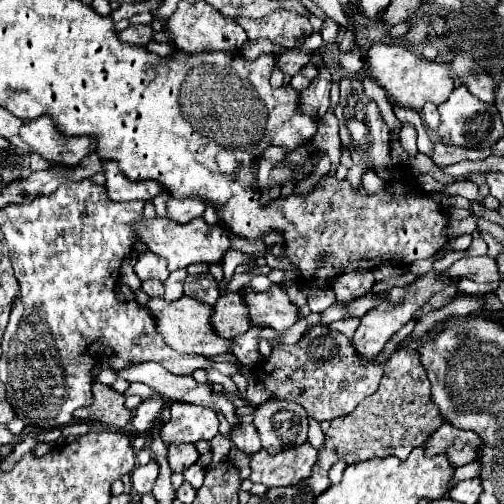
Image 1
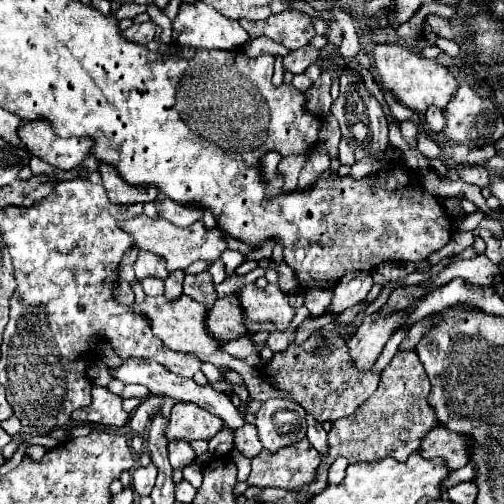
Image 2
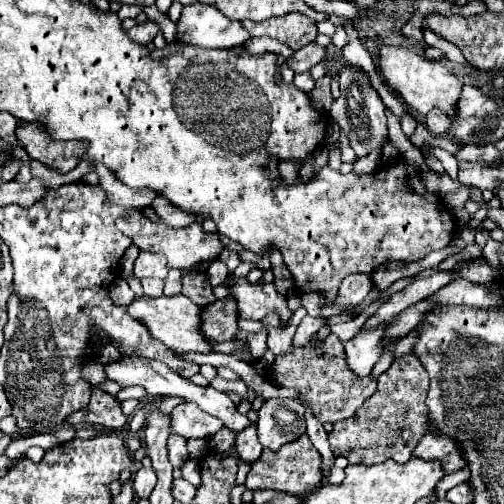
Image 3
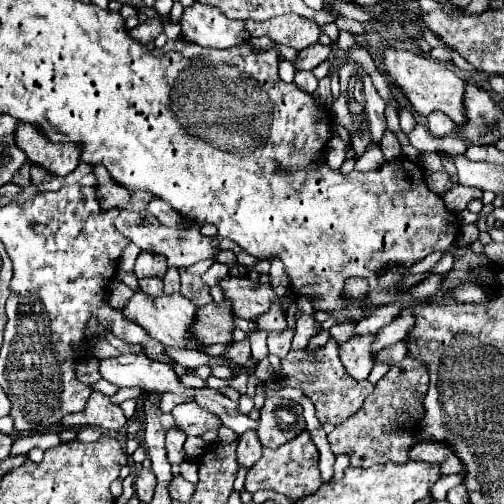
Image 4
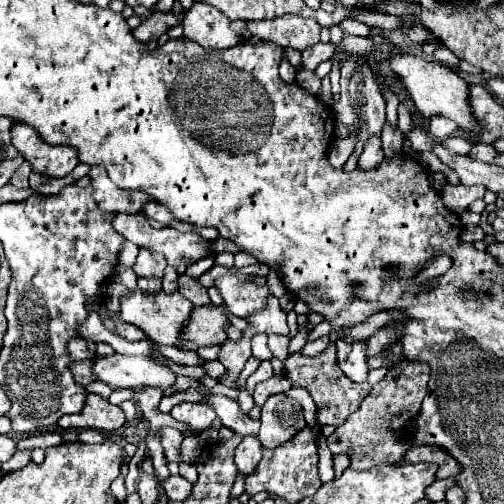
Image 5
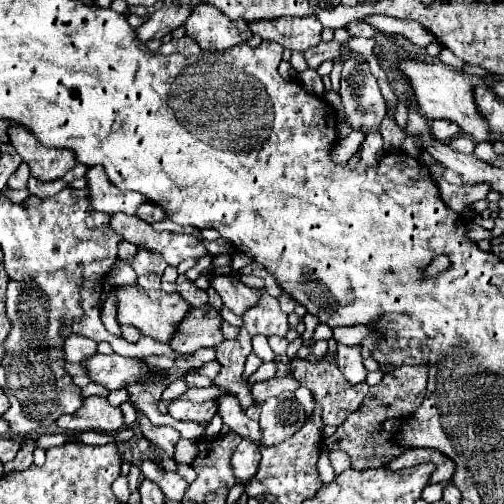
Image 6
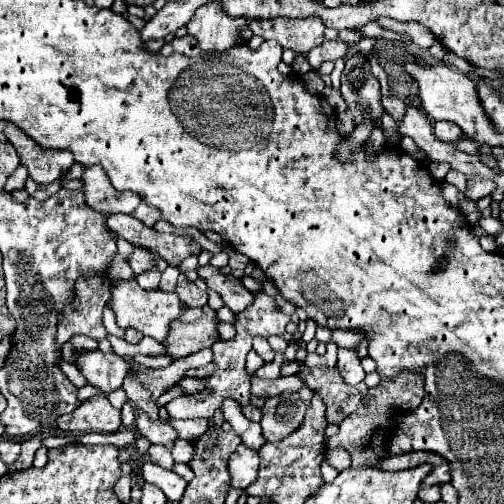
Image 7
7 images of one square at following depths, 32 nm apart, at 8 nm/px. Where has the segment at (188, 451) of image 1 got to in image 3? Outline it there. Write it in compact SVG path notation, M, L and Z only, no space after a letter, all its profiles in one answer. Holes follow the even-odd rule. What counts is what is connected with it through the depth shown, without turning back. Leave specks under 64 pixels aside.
M170 436L168 438L168 458L170 458L170 464L174 468L180 468L184 462L190 460L190 452L186 448L184 438L180 438L180 436Z

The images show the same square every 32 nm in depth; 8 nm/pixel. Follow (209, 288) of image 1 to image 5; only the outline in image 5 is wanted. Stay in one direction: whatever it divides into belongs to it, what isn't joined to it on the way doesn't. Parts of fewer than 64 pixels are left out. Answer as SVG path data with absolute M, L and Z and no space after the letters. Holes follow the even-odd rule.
M180 274L180 280L178 280L180 288L178 292L188 298L194 306L202 306L202 304L208 304L210 302L210 296L208 296L208 288L202 286L198 282L198 278L190 278L188 274Z

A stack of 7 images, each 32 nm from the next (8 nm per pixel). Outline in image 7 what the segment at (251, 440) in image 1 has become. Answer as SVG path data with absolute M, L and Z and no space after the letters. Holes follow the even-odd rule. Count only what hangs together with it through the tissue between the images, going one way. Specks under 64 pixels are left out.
M240 444L236 448L236 452L230 456L228 466L230 466L230 474L232 474L232 486L234 488L246 488L256 480L258 474L258 460L260 454L258 450L248 448L246 444Z

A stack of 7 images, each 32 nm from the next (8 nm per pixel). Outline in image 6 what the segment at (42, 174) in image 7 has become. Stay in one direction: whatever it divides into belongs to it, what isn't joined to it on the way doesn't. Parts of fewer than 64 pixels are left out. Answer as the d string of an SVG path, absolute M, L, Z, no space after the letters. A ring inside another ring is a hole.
M20 124L10 126L8 134L16 152L30 166L30 174L38 180L48 182L62 178L76 166L76 154L72 150L42 146L40 140L36 140L36 136L32 136L32 132Z

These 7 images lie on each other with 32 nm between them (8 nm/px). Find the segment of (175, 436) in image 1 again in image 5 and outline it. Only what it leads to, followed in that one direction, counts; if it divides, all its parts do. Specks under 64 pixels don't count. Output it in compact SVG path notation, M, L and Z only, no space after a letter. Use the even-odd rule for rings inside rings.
M180 402L172 408L170 412L178 422L184 422L188 424L188 428L194 432L194 434L200 434L204 430L208 430L212 426L212 422L216 420L214 412L204 406L204 404L196 404L196 402Z

